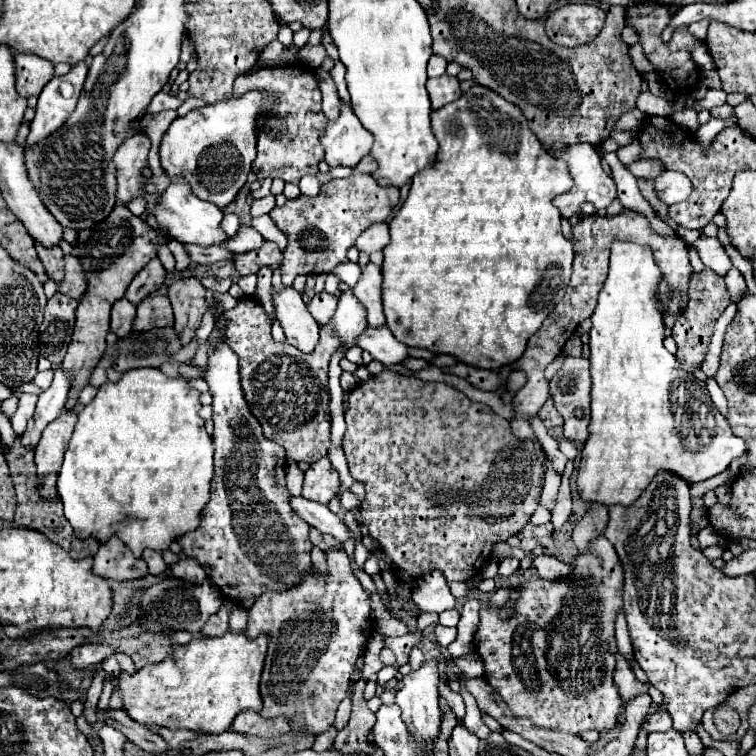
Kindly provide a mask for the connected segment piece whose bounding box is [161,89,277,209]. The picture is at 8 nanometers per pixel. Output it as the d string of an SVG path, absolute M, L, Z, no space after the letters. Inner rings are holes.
M255 89L177 117L161 141L161 165L165 173L169 177L177 173L185 175L193 193L215 203L219 209L225 209L247 183L247 175L251 173L251 163L257 153L257 119L261 111L275 101L277 95Z

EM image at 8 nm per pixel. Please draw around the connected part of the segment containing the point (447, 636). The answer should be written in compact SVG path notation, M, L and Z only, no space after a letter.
M435 625L435 637L437 637L437 643L439 643L441 647L449 647L449 643L453 643L455 637L457 637L457 629L455 629L455 627Z

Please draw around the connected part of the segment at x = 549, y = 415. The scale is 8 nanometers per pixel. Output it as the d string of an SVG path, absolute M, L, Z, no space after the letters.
M551 399L541 407L539 417L541 417L541 421L545 423L547 429L553 429L553 427L561 427L563 425L563 417L557 413L557 409L553 407L553 401Z

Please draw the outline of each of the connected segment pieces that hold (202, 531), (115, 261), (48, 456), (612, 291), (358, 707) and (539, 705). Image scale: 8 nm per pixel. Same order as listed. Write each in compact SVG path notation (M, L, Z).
M223 337L215 347L211 347L207 355L203 379L207 381L213 395L215 431L211 439L215 447L215 477L211 481L211 499L201 513L199 527L177 537L177 543L185 555L195 557L201 563L207 577L221 589L223 597L229 597L237 601L237 605L249 609L255 597L259 597L265 589L277 589L277 585L293 585L293 581L297 581L297 577L309 569L309 551L313 545L309 541L309 525L289 505L291 493L285 485L285 449L263 435L261 423L251 413L241 389L239 359Z
M115 205L115 209L109 213L107 219L97 223L91 229L83 229L77 235L77 243L73 249L73 255L81 261L85 277L87 277L87 291L79 299L77 307L77 319L75 319L75 331L73 339L67 347L67 355L61 365L69 369L69 373L75 375L73 389L69 391L69 401L65 409L73 409L79 397L79 391L89 383L91 371L101 361L107 345L105 335L109 331L109 313L117 299L125 297L125 291L133 277L157 255L155 245L165 243L167 237L153 231L141 217L135 217L125 205Z
M63 411L51 425L45 427L37 447L35 447L35 463L37 473L41 477L41 495L45 499L55 497L55 481L63 463L63 455L67 451L69 437L73 433L73 425L77 421L75 411Z
M621 239L611 243L609 277L599 293L599 303L591 315L593 327L589 331L593 377L591 425L577 473L577 489L587 503L631 505L649 485L649 479L661 469L669 469L687 477L689 483L697 483L723 473L733 459L747 453L745 439L733 435L725 417L713 405L705 383L683 371L675 355L663 347L665 323L659 301L661 279L661 269L657 267L649 245Z
M361 679L353 687L353 709L349 723L337 733L333 743L333 747L341 753L357 753L357 751L367 755L375 753L375 747L367 743L367 735L375 725L375 713L369 711L363 691L365 691L365 681Z
M597 535L589 541L587 549L575 557L569 565L571 573L563 579L543 579L539 575L527 577L525 585L519 587L519 599L515 601L513 615L501 619L501 605L485 601L481 605L481 623L475 633L473 645L485 665L485 681L495 693L507 703L515 719L525 717L533 725L547 731L611 731L619 723L623 701L613 681L617 665L617 643L615 643L615 621L623 607L623 569L621 561L605 535Z

